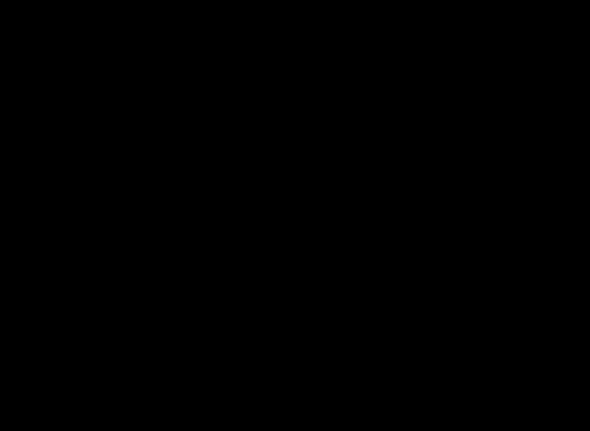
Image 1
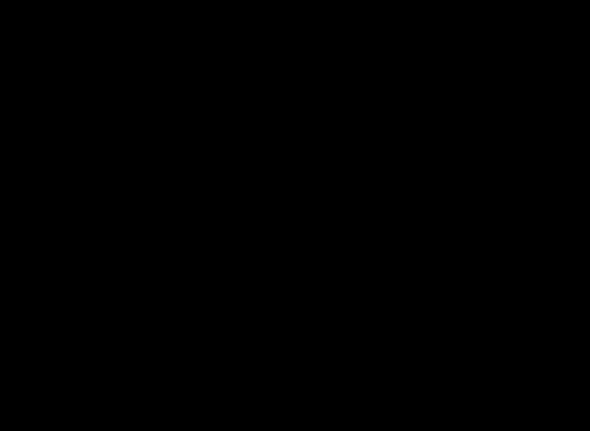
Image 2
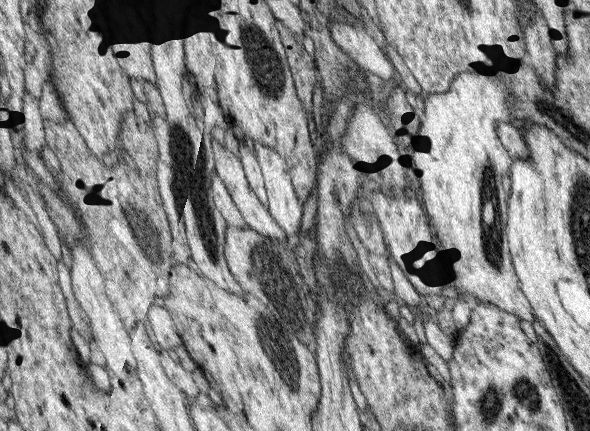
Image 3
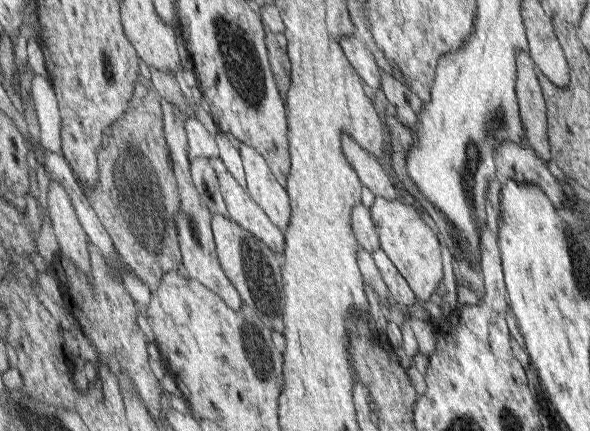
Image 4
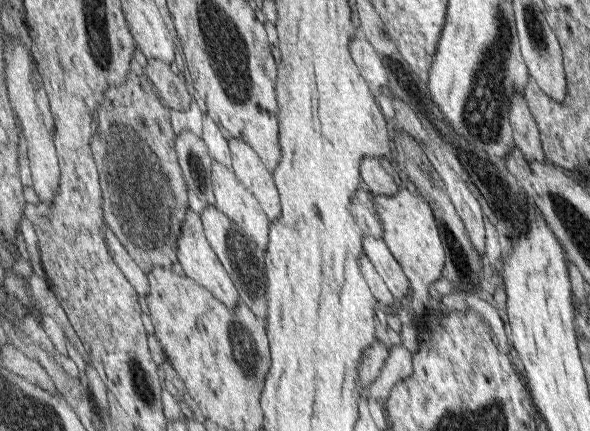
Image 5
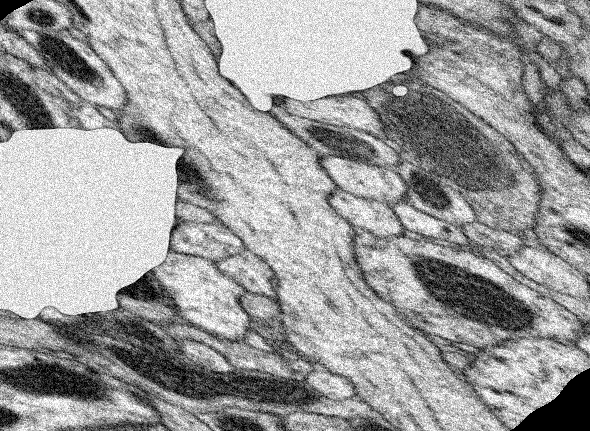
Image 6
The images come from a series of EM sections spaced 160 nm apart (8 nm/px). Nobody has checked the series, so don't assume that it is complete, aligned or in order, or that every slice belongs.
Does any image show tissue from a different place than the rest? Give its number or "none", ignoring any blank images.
none

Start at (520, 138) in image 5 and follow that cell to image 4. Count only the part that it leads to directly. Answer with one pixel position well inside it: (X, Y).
(531, 95)

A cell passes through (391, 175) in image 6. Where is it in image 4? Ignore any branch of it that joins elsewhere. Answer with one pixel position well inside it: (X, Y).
(243, 209)

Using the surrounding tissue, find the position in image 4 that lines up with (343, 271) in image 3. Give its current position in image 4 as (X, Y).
(336, 273)

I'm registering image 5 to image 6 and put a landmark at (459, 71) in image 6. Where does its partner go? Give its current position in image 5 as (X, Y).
(77, 216)

